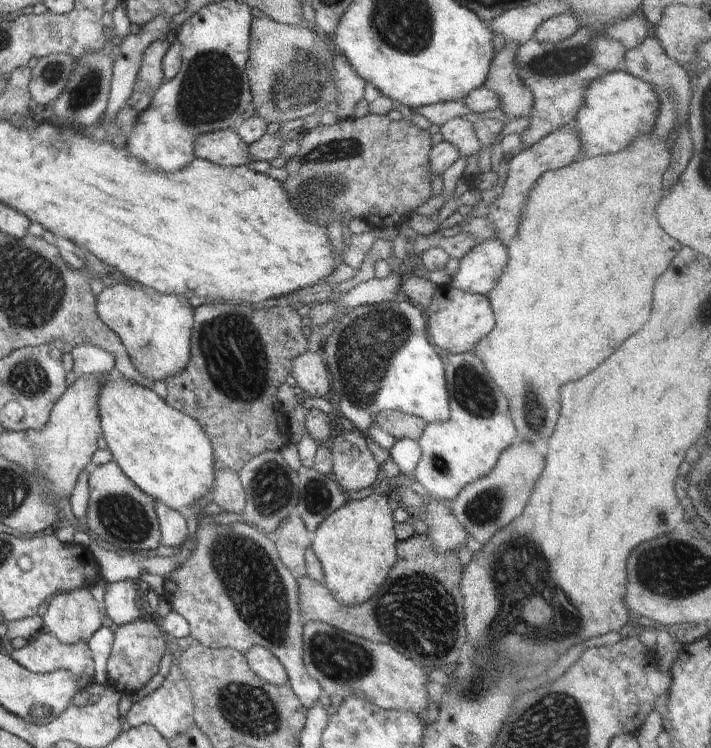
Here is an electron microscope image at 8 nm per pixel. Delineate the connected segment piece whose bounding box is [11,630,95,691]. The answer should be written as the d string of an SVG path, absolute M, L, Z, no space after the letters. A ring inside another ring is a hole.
M42 631L36 638L28 640L26 646L14 649L11 657L24 668L35 673L51 673L62 669L68 671L77 682L77 690L88 688L95 680L95 664L89 646L85 642L63 643L50 631Z

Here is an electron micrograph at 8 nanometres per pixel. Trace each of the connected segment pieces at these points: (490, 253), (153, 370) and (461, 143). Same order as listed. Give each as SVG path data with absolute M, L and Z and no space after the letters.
M496 239L485 240L472 247L460 259L460 267L456 274L449 279L449 282L458 290L488 296L489 292L496 286L496 283L499 282L500 275L506 266L507 260L508 253L506 245L503 245Z
M115 284L104 287L96 298L100 320L120 337L136 370L152 384L175 377L189 364L194 317L188 297L162 294L148 287Z
M453 118L440 127L443 140L453 144L462 156L466 156L470 163L481 150L481 142L474 132L472 123L462 118Z

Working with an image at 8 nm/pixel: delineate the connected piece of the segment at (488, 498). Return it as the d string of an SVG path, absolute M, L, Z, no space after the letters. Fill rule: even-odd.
M530 442L511 444L500 453L497 465L484 478L466 485L459 494L449 500L447 507L457 516L469 538L475 538L480 544L488 542L496 530L518 518L528 504L528 496L544 468L544 456L540 456Z

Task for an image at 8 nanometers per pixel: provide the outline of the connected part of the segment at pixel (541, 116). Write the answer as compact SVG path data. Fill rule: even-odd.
M584 26L563 41L538 43L532 38L518 47L515 50L517 70L533 96L530 125L527 131L520 134L521 148L530 148L548 133L574 124L589 82L611 71L621 70L624 54L625 50L619 42L604 34L596 35Z

